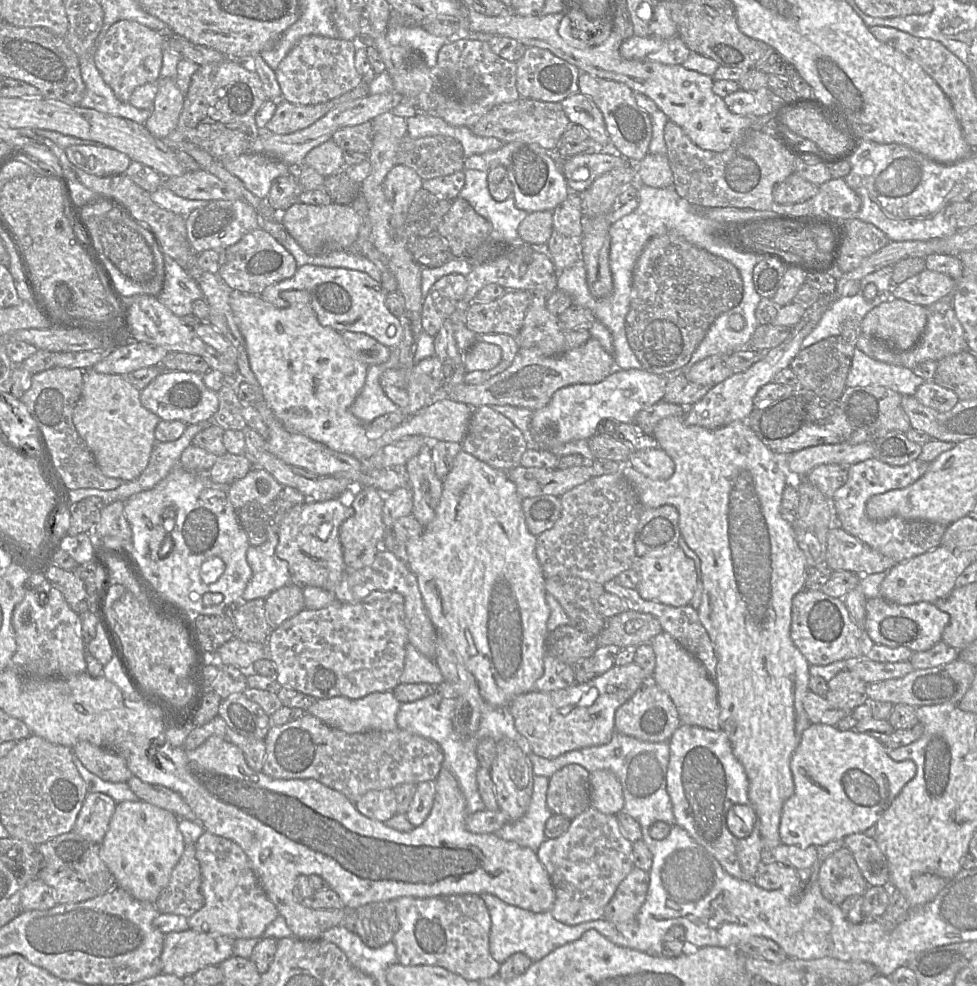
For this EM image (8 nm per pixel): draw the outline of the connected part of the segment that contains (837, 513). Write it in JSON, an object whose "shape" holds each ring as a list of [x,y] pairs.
{"shape":[[[873,457],[849,466],[847,481],[836,490],[831,499],[834,523],[837,522],[845,531],[873,550],[891,558],[895,563],[907,561],[938,547],[947,529],[944,524],[925,520],[907,520],[897,516],[873,521],[868,518],[865,511],[870,497],[911,485],[924,475],[929,464],[916,459],[903,466],[892,466]]]}

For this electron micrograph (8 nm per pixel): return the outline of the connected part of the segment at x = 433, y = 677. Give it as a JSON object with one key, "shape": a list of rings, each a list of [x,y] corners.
{"shape":[[[408,643],[400,684],[428,683],[437,686],[443,681],[444,677],[436,662],[424,656]]]}

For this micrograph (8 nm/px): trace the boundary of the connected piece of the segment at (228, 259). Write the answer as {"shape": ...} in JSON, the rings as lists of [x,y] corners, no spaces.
{"shape":[[[258,228],[225,249],[225,263],[219,266],[217,275],[231,290],[260,295],[266,287],[292,277],[297,269],[290,252],[270,234]]]}

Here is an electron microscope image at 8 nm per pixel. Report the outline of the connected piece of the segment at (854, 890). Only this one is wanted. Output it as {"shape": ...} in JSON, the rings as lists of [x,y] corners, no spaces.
{"shape":[[[845,846],[823,861],[818,882],[823,896],[836,905],[841,905],[852,895],[863,896],[869,887],[851,851]]]}

